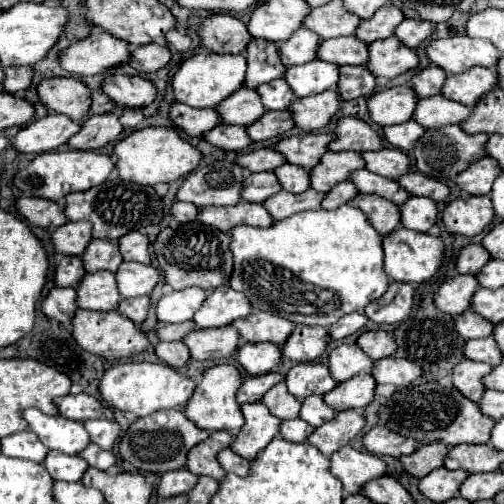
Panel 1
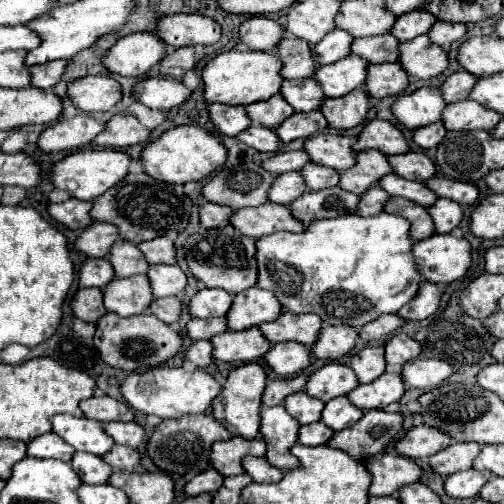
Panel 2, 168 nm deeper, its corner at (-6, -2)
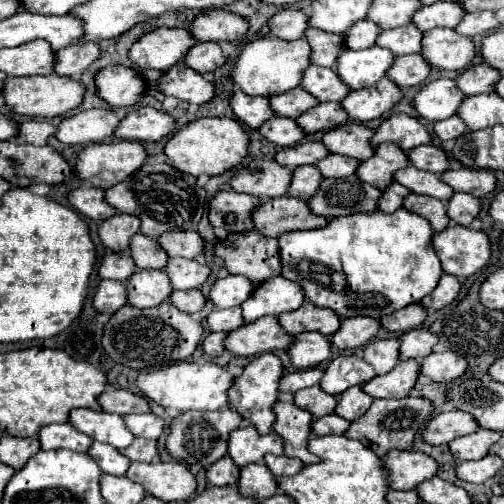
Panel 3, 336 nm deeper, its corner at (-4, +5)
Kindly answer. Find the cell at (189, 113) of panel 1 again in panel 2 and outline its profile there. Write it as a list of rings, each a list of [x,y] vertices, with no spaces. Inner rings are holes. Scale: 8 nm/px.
[[[212,103],[208,107],[210,119],[216,125],[216,129],[222,135],[238,135],[240,131],[248,129],[252,125],[252,119],[248,117],[244,107],[228,107],[224,103]]]

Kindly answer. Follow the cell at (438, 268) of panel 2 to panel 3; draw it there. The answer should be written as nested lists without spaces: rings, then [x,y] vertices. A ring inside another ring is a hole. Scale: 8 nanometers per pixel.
[[[450,224],[446,230],[434,234],[434,250],[442,270],[456,276],[460,282],[490,260],[488,236],[482,230],[470,230],[458,224]]]

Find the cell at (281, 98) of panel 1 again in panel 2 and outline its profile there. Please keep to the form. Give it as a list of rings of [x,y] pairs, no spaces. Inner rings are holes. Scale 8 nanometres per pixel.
[[[314,77],[284,81],[282,83],[282,95],[296,111],[320,109],[324,99],[326,99],[324,91],[320,91],[320,83],[316,83]]]

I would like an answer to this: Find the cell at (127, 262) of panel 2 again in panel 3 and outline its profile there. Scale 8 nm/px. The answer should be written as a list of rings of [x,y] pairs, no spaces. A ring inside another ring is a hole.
[[[134,234],[132,240],[130,240],[130,258],[134,260],[136,268],[142,270],[142,268],[158,268],[162,270],[166,266],[166,252],[162,248],[158,248],[158,242],[144,236],[144,234]]]

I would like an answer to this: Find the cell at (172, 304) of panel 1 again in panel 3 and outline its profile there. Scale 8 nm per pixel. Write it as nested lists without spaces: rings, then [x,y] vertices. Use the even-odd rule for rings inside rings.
[[[226,276],[214,282],[210,290],[210,302],[216,308],[240,306],[254,290],[254,284],[244,276]]]

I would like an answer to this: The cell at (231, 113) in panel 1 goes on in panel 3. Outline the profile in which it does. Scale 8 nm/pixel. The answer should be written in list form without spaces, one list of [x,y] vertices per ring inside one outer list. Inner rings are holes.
[[[292,88],[278,96],[270,96],[268,100],[270,100],[270,108],[276,116],[286,116],[292,120],[296,116],[300,116],[302,112],[306,112],[308,108],[318,104],[318,100],[314,100],[314,96],[310,96],[302,88]]]

